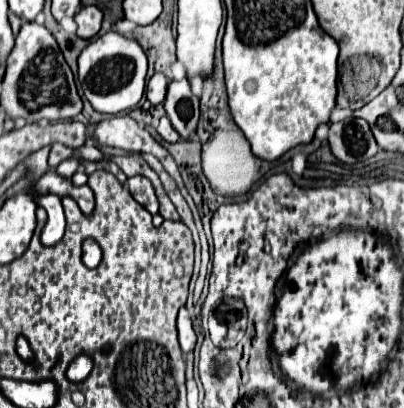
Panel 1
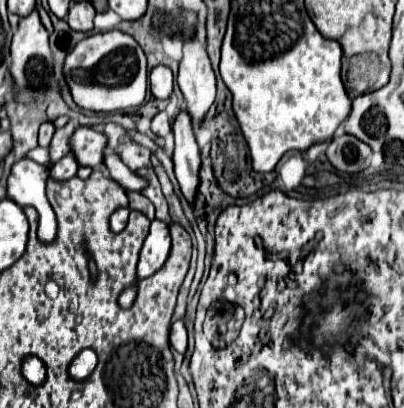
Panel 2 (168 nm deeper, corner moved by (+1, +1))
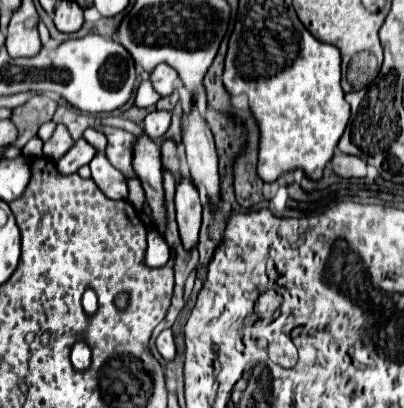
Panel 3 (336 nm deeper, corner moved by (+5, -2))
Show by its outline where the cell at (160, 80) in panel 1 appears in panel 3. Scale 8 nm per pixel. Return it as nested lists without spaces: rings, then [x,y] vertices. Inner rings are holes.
[[[159,64],[153,72],[151,72],[151,84],[155,88],[155,92],[159,96],[169,96],[173,92],[173,80],[177,78],[177,72],[167,66],[167,64]]]

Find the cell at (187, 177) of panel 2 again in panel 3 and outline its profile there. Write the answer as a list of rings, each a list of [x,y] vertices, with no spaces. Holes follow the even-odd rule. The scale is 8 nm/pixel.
[[[181,176],[177,180],[175,208],[177,208],[177,224],[179,224],[181,242],[189,250],[197,244],[197,234],[201,228],[201,200],[189,176]]]

